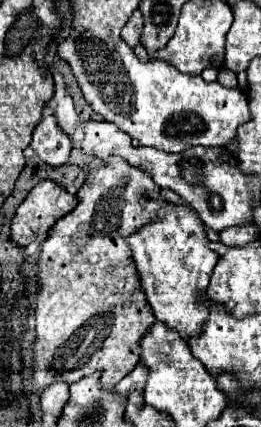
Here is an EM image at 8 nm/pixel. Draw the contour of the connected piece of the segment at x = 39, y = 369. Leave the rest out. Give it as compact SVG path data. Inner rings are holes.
M106 160L98 170L88 174L88 180L76 194L78 206L66 214L50 230L48 238L40 248L38 266L38 298L36 298L36 340L32 388L44 390L56 382L78 382L84 376L100 372L100 386L112 388L126 374L134 370L136 360L136 340L148 330L154 314L148 308L148 300L140 286L140 276L134 268L132 252L126 244L126 236L136 232L136 228L158 218L158 210L166 204L160 198L160 188L152 182L146 172L124 164L124 160Z

